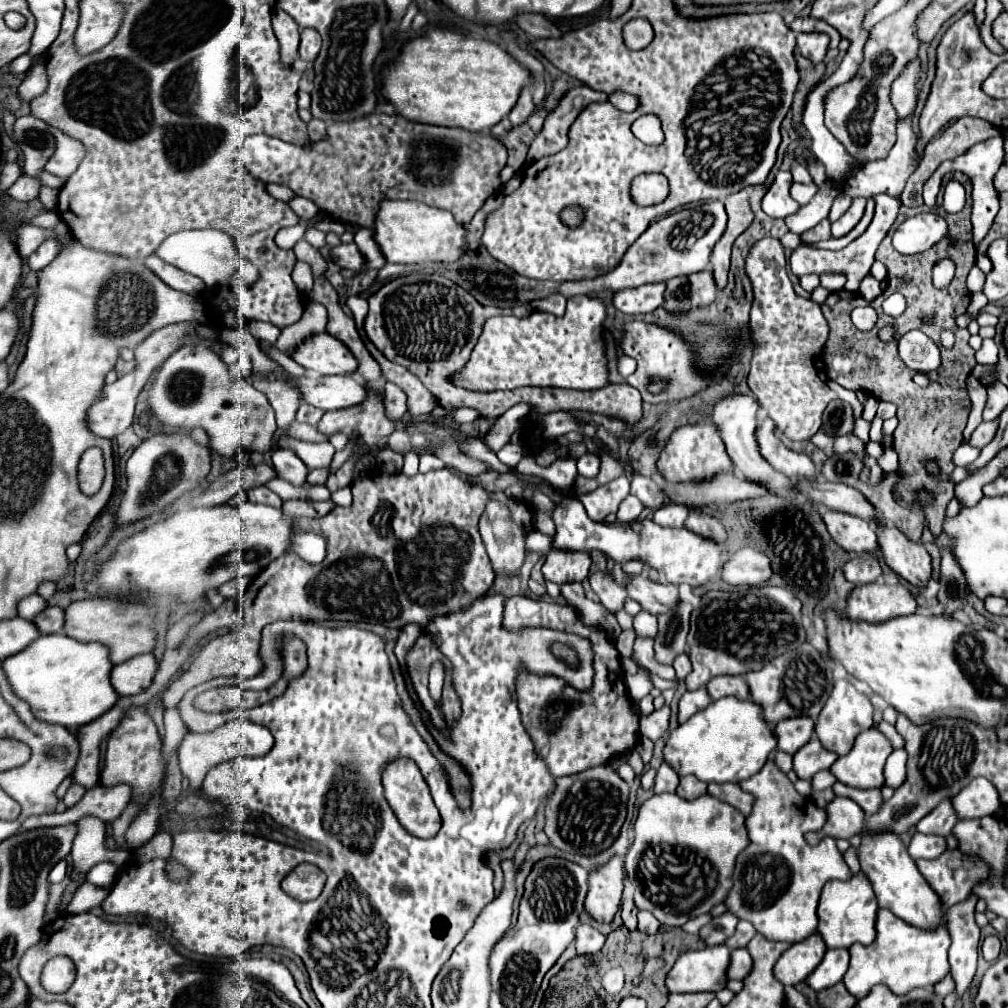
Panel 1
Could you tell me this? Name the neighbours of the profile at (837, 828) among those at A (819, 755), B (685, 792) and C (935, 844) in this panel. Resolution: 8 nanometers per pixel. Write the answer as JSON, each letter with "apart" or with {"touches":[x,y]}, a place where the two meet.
{"A":"apart","B":"apart","C":"apart"}

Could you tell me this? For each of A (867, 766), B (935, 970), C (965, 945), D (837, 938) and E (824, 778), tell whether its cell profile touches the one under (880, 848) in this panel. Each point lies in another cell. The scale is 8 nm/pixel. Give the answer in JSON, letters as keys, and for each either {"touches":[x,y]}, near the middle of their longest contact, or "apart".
{"A":"apart","B":{"touches":[908,922]},"C":{"touches":[945,917]},"D":{"touches":[871,886]},"E":"apart"}

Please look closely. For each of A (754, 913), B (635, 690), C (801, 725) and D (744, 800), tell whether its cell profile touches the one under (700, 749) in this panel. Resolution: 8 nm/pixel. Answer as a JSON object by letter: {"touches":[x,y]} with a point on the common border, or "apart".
{"A":{"touches":[758,770]},"B":"apart","C":{"touches":[774,739]},"D":{"touches":[723,782]}}

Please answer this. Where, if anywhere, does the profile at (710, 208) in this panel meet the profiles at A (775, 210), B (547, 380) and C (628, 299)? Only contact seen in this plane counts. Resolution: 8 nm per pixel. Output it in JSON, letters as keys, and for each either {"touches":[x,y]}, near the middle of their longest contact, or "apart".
{"A":"apart","B":{"touches":[576,296]},"C":{"touches":[639,285]}}

